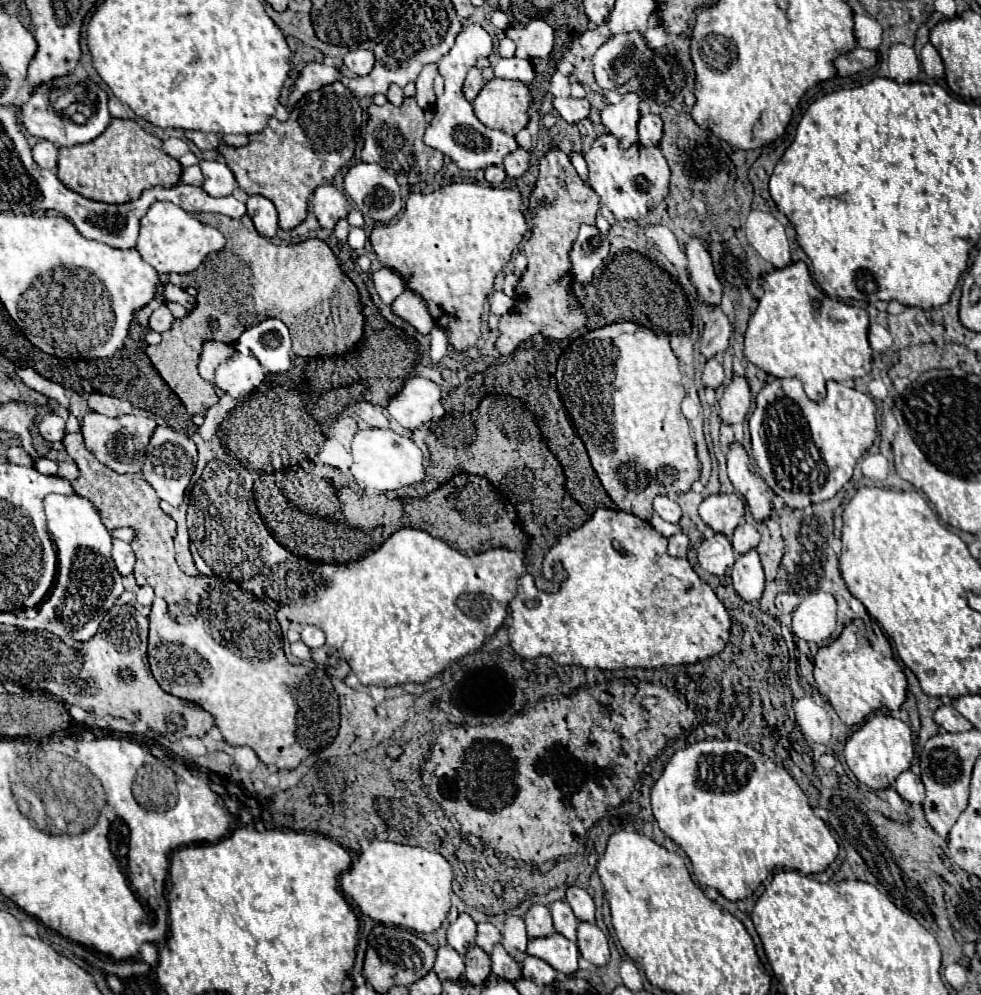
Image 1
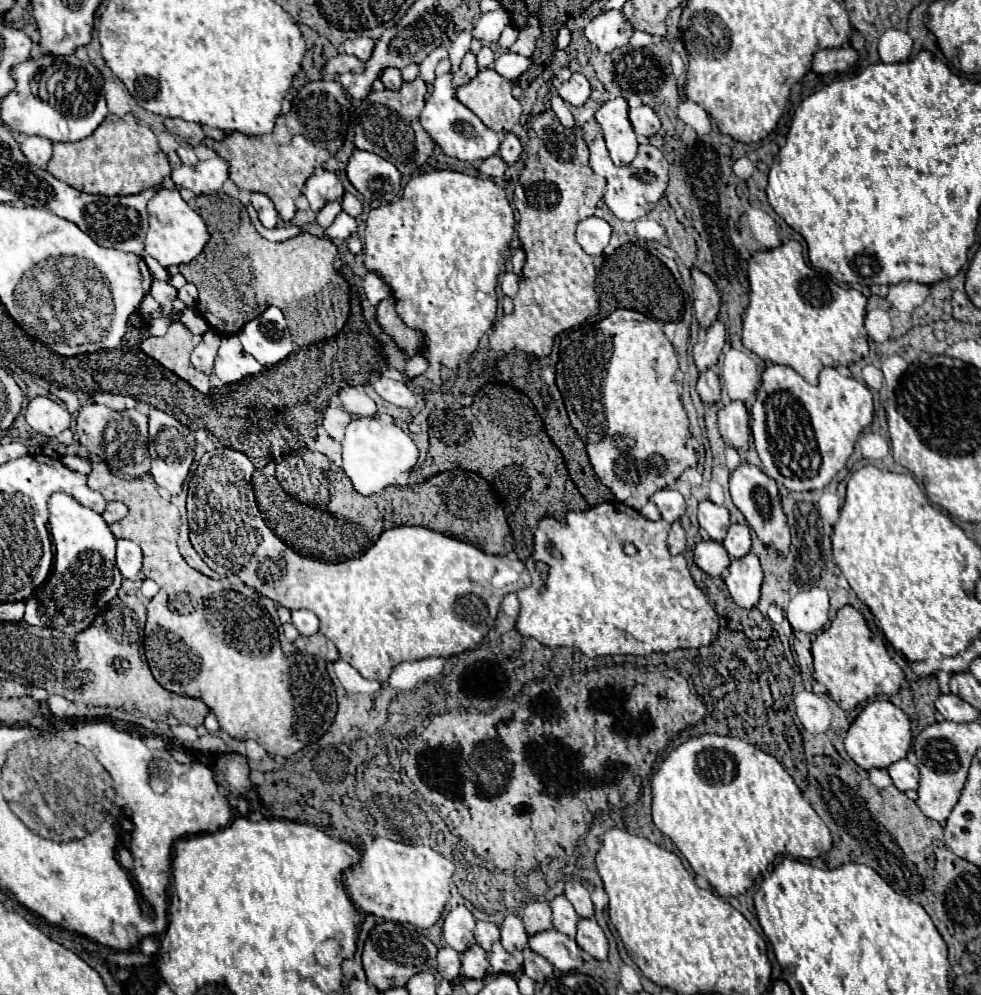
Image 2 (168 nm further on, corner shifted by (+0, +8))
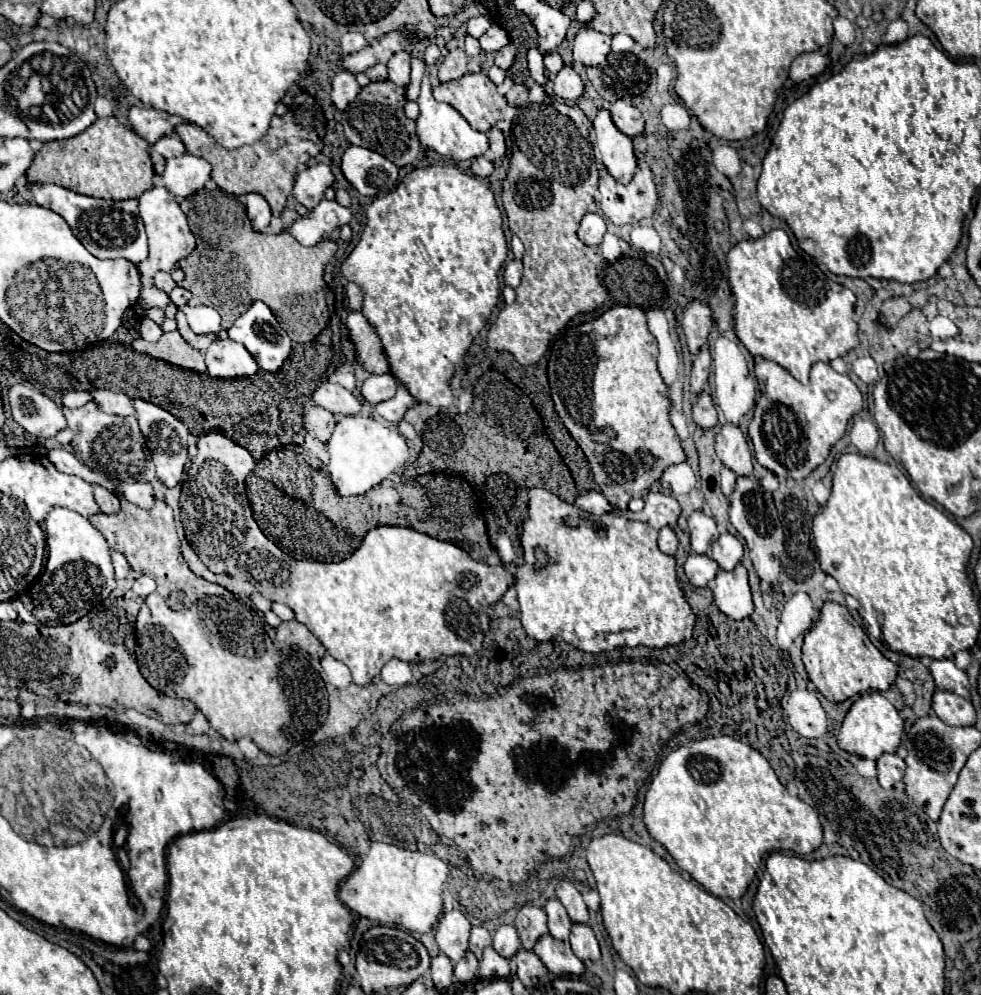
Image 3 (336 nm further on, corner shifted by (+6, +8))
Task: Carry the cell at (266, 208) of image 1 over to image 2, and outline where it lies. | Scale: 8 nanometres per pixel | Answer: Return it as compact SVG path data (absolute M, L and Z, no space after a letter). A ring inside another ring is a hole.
M252 193L252 205L258 211L258 217L260 217L262 225L266 229L274 229L276 223L278 223L278 213L276 213L274 203L262 193Z

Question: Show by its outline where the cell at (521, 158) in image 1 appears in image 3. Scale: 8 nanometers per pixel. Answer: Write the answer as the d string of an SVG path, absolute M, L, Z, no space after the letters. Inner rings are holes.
M492 127L488 131L488 139L490 139L490 155L494 159L502 159L506 153L506 143L504 143L504 135L498 127Z

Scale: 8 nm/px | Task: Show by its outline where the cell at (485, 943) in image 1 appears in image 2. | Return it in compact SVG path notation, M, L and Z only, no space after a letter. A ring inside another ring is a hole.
M476 921L476 927L474 927L474 937L476 937L476 943L490 951L492 943L500 939L500 929L494 925L494 923L488 923L488 921Z

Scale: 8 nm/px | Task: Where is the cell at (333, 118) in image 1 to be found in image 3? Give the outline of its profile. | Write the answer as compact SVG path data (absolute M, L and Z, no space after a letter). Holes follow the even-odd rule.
M300 93L284 117L272 119L268 133L260 141L252 145L244 145L240 149L230 151L220 147L208 133L204 133L200 127L190 123L180 123L174 131L190 155L200 155L212 165L210 177L222 191L232 195L260 193L270 203L272 213L278 217L286 207L284 195L292 193L296 167L300 163L306 163L310 157L316 157L324 147L320 133L324 137L326 119L316 107L314 97L310 97L308 93Z

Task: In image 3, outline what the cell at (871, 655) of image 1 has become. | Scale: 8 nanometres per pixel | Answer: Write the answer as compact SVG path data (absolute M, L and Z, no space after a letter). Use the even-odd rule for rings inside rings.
M834 601L824 603L824 607L820 609L820 619L804 637L802 653L808 679L832 703L842 703L856 693L864 693L868 689L886 691L894 683L898 673L898 665L886 659L872 645L864 629L848 613L848 609Z

